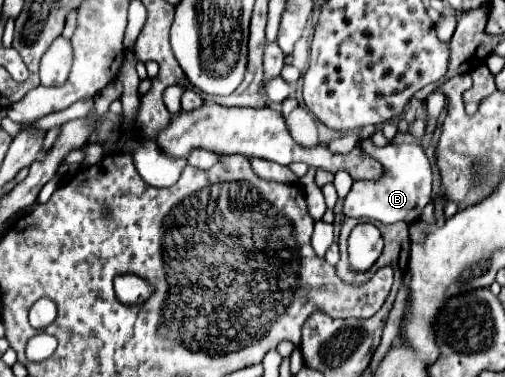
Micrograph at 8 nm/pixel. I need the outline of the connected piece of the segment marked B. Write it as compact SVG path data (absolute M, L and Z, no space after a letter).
M372 139L360 141L362 149L378 159L384 167L384 175L378 181L358 181L352 185L350 193L344 199L344 213L348 217L360 217L370 221L382 221L382 223L414 223L418 221L422 209L432 199L432 167L428 157L424 155L422 147L416 143L404 143L404 145L386 145L376 147Z

